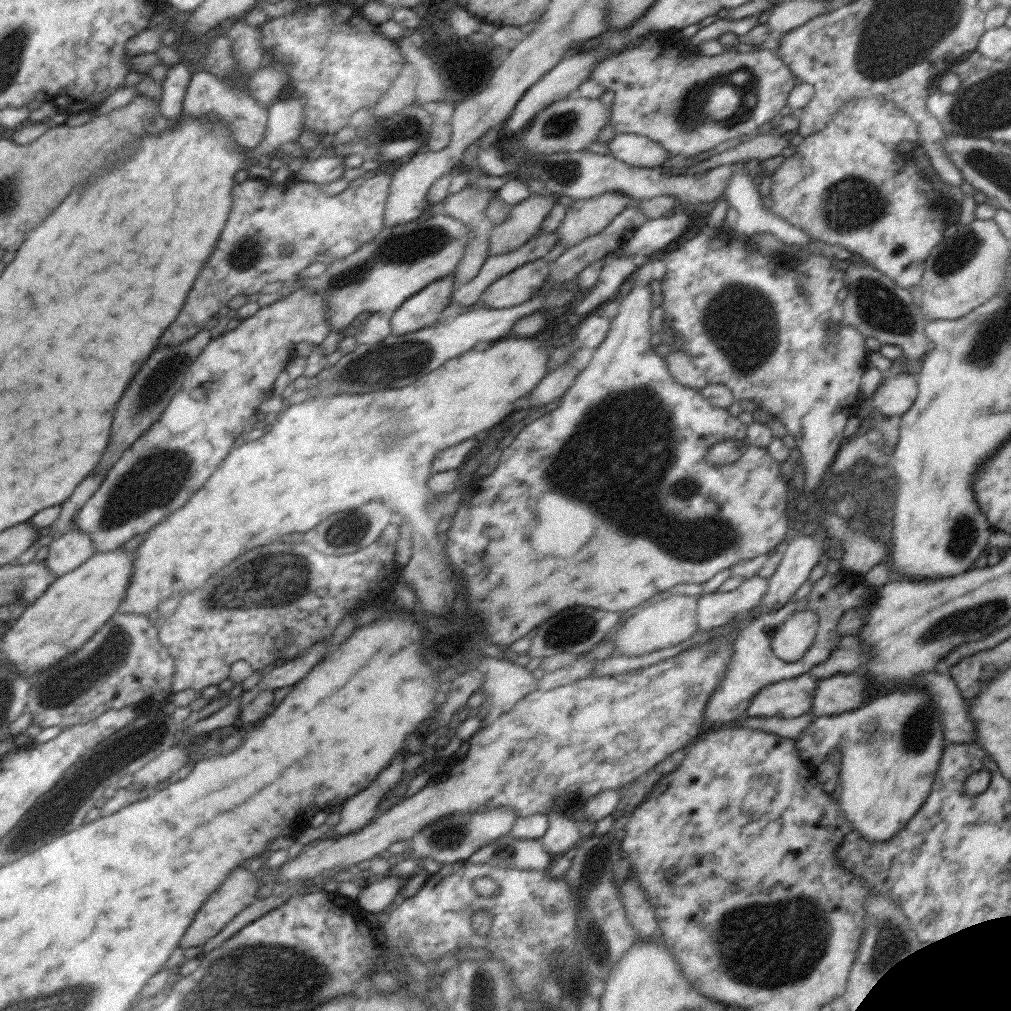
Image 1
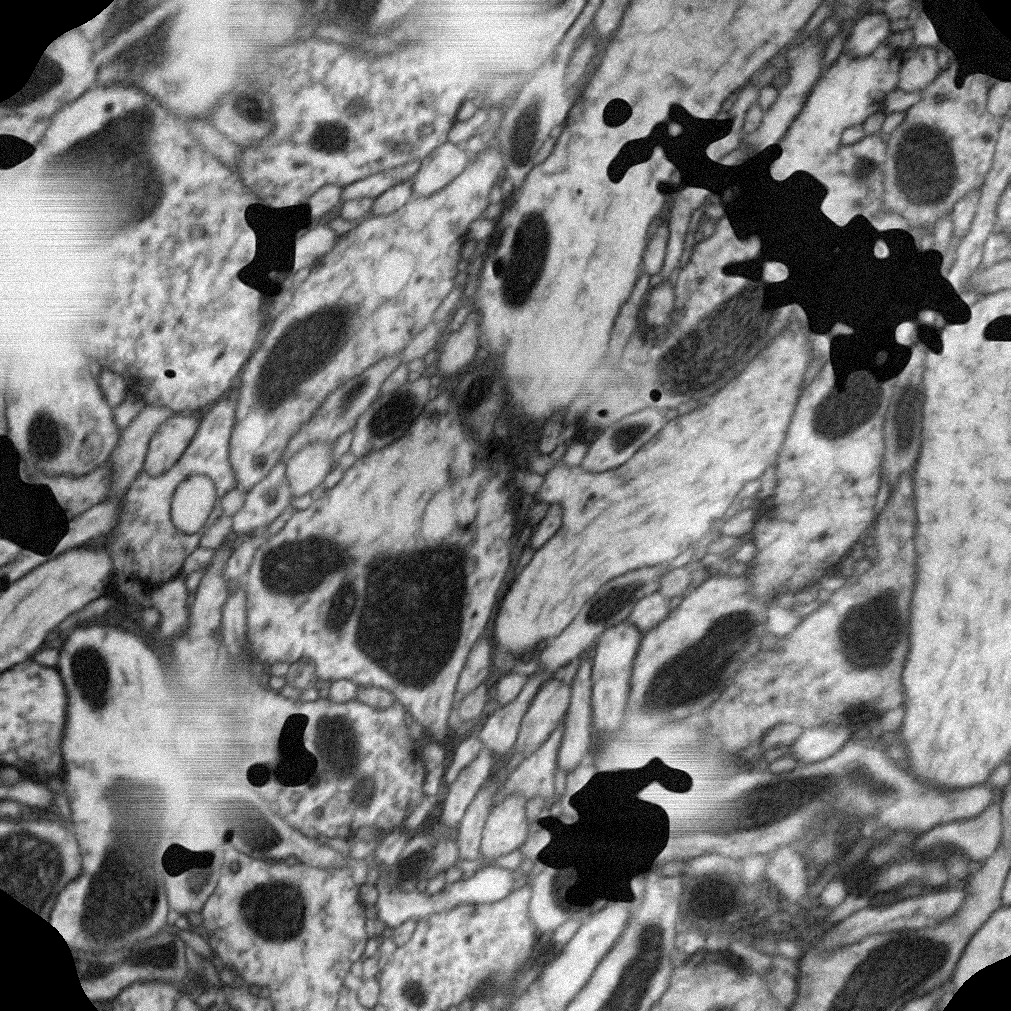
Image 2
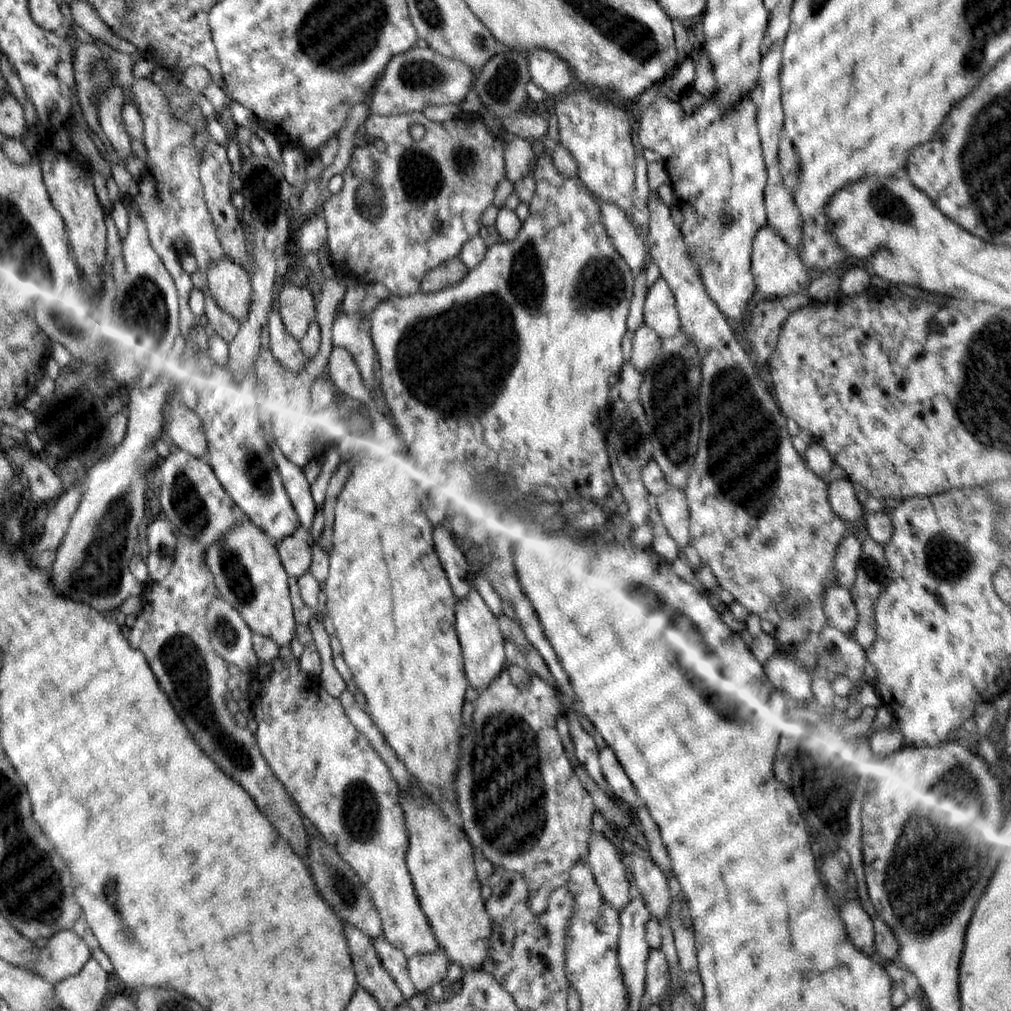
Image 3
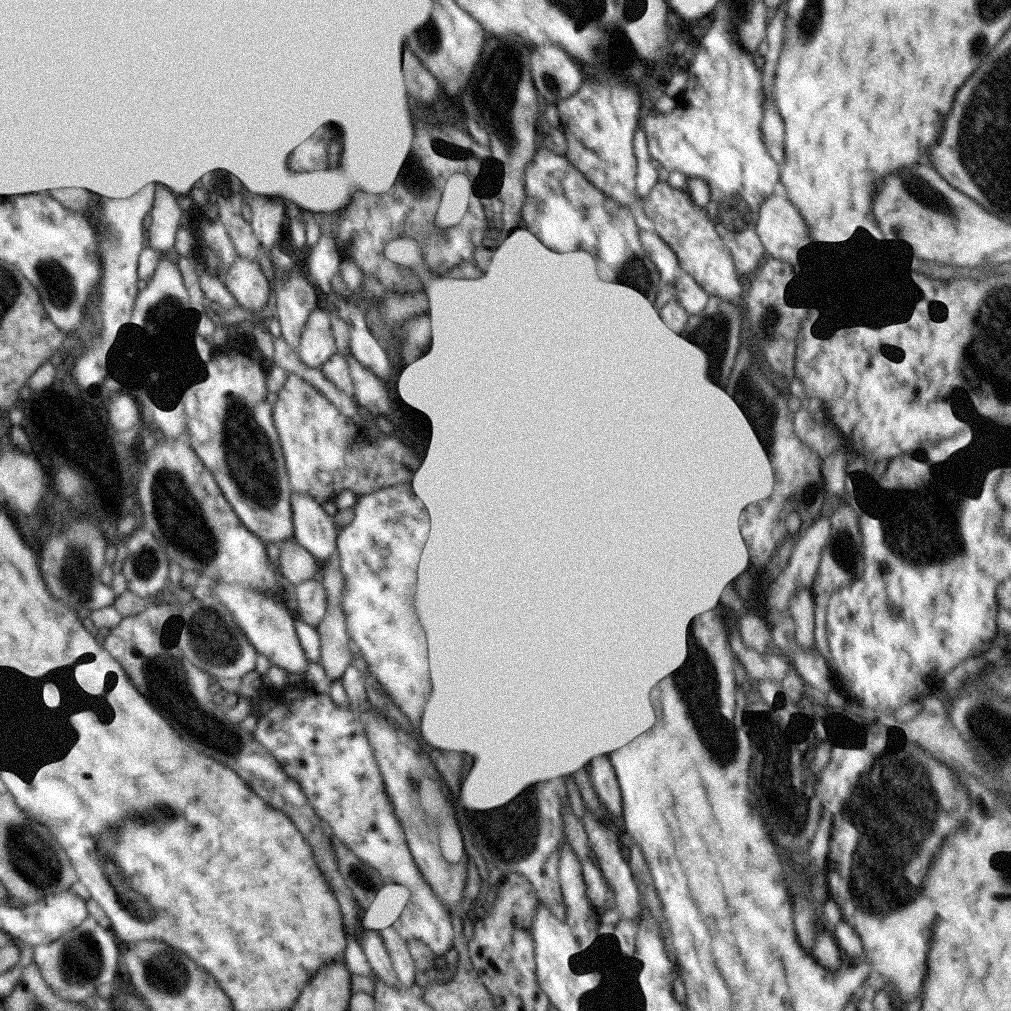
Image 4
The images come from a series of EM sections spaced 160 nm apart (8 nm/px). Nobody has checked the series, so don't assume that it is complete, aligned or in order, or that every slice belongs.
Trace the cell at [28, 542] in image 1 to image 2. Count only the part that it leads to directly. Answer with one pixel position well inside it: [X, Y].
[1006, 273]

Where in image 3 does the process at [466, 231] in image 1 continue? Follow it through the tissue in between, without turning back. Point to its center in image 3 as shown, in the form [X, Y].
[244, 562]

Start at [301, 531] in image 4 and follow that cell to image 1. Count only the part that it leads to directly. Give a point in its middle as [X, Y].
[525, 218]

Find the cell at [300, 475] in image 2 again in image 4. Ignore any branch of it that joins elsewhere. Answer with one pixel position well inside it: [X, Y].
[673, 321]

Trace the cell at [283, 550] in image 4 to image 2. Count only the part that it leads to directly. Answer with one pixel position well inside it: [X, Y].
[650, 609]

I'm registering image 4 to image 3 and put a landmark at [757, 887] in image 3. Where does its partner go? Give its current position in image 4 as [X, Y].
[729, 915]

